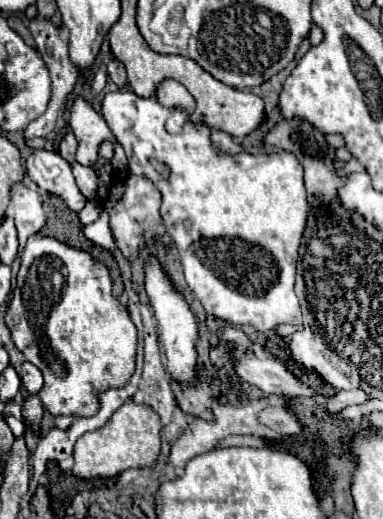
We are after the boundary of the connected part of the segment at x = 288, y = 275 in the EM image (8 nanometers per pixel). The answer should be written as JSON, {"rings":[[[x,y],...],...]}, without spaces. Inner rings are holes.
{"rings":[[[129,89],[109,91],[101,101],[101,117],[109,125],[117,143],[125,149],[129,171],[149,177],[163,195],[161,219],[177,245],[191,293],[201,301],[209,315],[231,325],[247,323],[259,331],[275,329],[279,323],[301,325],[301,307],[293,291],[297,251],[307,219],[301,163],[293,153],[285,151],[273,151],[271,155],[257,157],[249,153],[237,153],[233,157],[219,155],[211,147],[209,129],[201,123],[195,127],[185,123],[181,135],[167,133],[165,121],[169,115],[169,109],[165,109],[155,97],[139,97]],[[149,159],[169,165],[169,179],[163,179],[149,165]]]}

